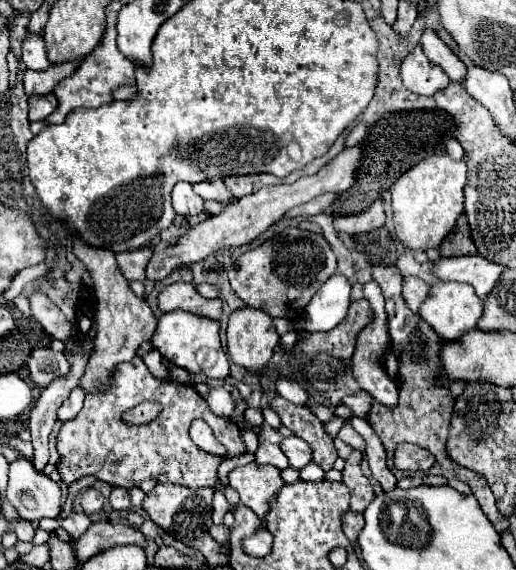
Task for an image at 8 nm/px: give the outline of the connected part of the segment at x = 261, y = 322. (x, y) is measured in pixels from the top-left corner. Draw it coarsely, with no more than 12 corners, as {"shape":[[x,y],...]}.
{"shape":[[266,311],[230,315],[228,351],[236,365],[262,369],[280,335]]}

